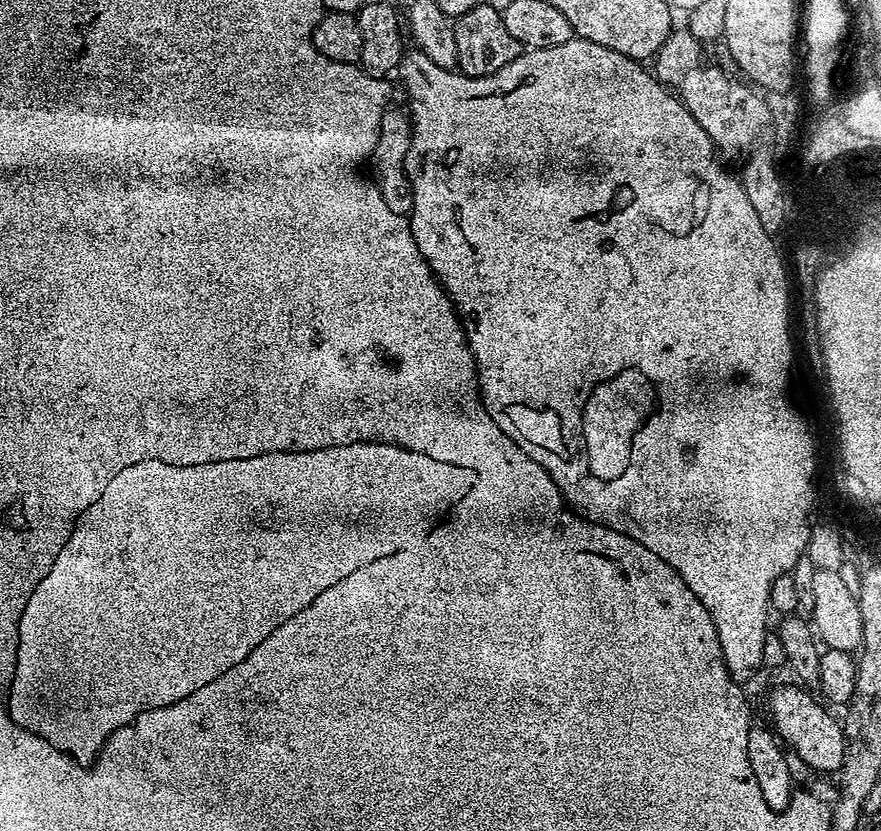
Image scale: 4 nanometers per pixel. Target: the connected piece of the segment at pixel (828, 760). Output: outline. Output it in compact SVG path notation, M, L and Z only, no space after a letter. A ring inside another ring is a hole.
M795 683L792 684L784 684L781 688L774 689L768 696L768 712L772 715L771 727L777 737L789 749L796 751L802 761L808 763L812 770L817 773L818 771L839 773L846 754L846 738L841 721L837 717L835 720L827 712L829 709L815 695L812 697L808 693L811 691Z

